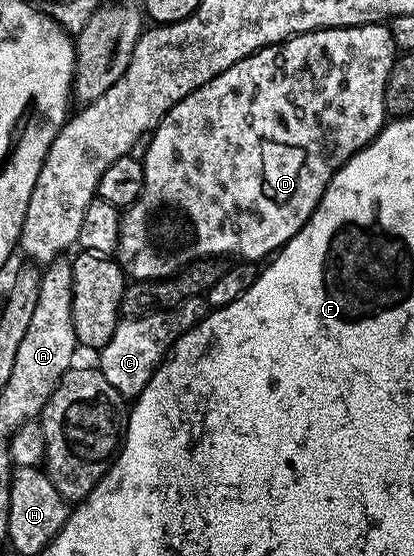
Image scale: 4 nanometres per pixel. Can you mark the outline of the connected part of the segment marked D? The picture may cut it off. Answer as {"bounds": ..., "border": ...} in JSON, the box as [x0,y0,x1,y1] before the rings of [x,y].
{"bounds":[117,22,397,281],"border":[[[380,22],[380,23],[377,23],[377,24],[362,24],[362,25],[361,25],[361,26],[353,26],[353,27],[352,27],[352,28],[319,28],[319,29],[318,29],[318,30],[316,30],[316,32],[302,32],[302,34],[301,34],[301,35],[300,35],[300,36],[293,36],[293,37],[291,37],[291,39],[289,39],[289,40],[284,40],[284,41],[283,41],[283,43],[281,43],[281,44],[277,44],[277,45],[274,45],[274,46],[272,46],[272,47],[270,47],[270,48],[263,48],[263,49],[262,49],[262,50],[261,50],[261,51],[259,51],[259,52],[255,52],[255,53],[254,53],[254,54],[253,54],[253,55],[252,55],[252,56],[246,56],[246,57],[245,57],[245,58],[241,58],[241,62],[237,62],[237,63],[236,63],[236,64],[234,64],[234,65],[233,65],[233,66],[229,66],[229,70],[225,70],[225,71],[224,71],[224,72],[222,72],[222,73],[221,73],[221,74],[217,74],[217,75],[216,75],[216,76],[214,76],[214,77],[213,77],[213,79],[211,79],[211,80],[210,80],[210,82],[209,82],[209,83],[207,83],[207,84],[206,84],[206,85],[205,85],[205,86],[201,86],[201,87],[200,87],[200,88],[198,88],[198,89],[197,89],[197,90],[193,90],[193,91],[192,91],[192,92],[190,92],[190,93],[189,93],[189,95],[188,95],[188,96],[186,96],[186,98],[185,98],[185,99],[183,99],[183,100],[182,100],[182,101],[181,101],[181,102],[177,102],[177,103],[176,103],[176,104],[175,104],[175,105],[173,105],[173,107],[171,107],[171,108],[170,108],[170,110],[168,110],[168,112],[167,112],[167,113],[166,113],[166,114],[165,114],[165,118],[164,118],[164,119],[163,119],[163,121],[162,121],[162,122],[161,122],[161,123],[160,123],[160,124],[158,124],[158,125],[157,125],[157,127],[155,127],[155,131],[154,131],[154,132],[152,132],[152,133],[150,133],[150,136],[149,136],[149,139],[148,139],[148,140],[147,140],[147,141],[146,141],[146,144],[147,144],[147,143],[148,143],[148,144],[147,144],[147,149],[145,149],[145,150],[144,150],[144,152],[141,152],[141,159],[142,159],[142,162],[143,162],[143,185],[142,185],[142,186],[141,186],[141,194],[140,194],[140,195],[139,195],[139,196],[138,196],[138,198],[136,198],[136,200],[135,200],[135,201],[134,201],[134,202],[133,202],[133,203],[132,203],[132,204],[131,204],[131,205],[130,205],[130,206],[128,206],[128,207],[127,207],[127,209],[126,209],[126,210],[125,210],[125,211],[124,211],[124,212],[123,212],[123,213],[122,213],[122,216],[121,216],[121,219],[120,219],[120,222],[119,222],[119,246],[118,246],[118,249],[117,249],[117,259],[118,259],[118,261],[119,261],[119,267],[120,267],[120,268],[122,268],[122,269],[123,269],[123,271],[124,271],[124,273],[126,273],[126,275],[127,275],[127,276],[128,276],[128,277],[130,277],[130,279],[131,279],[131,280],[132,280],[132,281],[136,281],[136,280],[163,280],[163,279],[164,279],[164,278],[165,278],[165,277],[166,277],[166,276],[174,276],[174,275],[175,275],[175,273],[176,273],[176,272],[178,272],[178,271],[179,271],[179,269],[181,269],[181,268],[186,268],[186,267],[187,267],[187,265],[189,265],[189,264],[192,264],[192,263],[193,263],[193,262],[194,262],[194,260],[201,260],[201,259],[204,259],[204,258],[228,258],[228,257],[227,257],[227,256],[235,256],[235,257],[231,257],[231,258],[238,258],[238,259],[239,259],[239,260],[240,260],[240,261],[243,261],[243,262],[259,262],[259,259],[261,259],[261,258],[262,258],[262,256],[267,256],[267,255],[268,255],[268,256],[267,256],[267,257],[270,257],[270,256],[271,256],[271,255],[272,255],[272,254],[275,254],[275,253],[278,253],[278,251],[279,251],[279,249],[280,249],[280,248],[282,248],[282,247],[283,247],[283,245],[284,245],[284,244],[288,244],[288,242],[289,242],[289,241],[290,241],[290,240],[291,240],[291,239],[293,239],[293,237],[294,237],[294,236],[296,236],[296,234],[298,234],[298,233],[299,233],[299,231],[301,231],[301,230],[302,230],[302,228],[303,228],[303,227],[304,227],[304,226],[305,226],[305,222],[306,222],[306,221],[307,221],[307,220],[308,220],[308,218],[309,218],[309,217],[311,217],[311,216],[312,216],[312,215],[313,215],[313,214],[314,214],[314,213],[315,213],[315,208],[316,208],[316,206],[318,206],[318,205],[319,205],[319,199],[320,199],[320,198],[322,198],[322,197],[323,197],[323,195],[324,195],[324,194],[325,194],[325,190],[326,190],[326,189],[327,189],[327,187],[328,187],[328,186],[329,186],[329,182],[330,182],[330,181],[331,181],[331,179],[333,179],[333,178],[334,178],[334,176],[335,176],[335,174],[336,174],[336,172],[338,172],[338,171],[339,171],[339,167],[340,167],[340,166],[342,166],[342,165],[343,165],[343,164],[344,164],[344,163],[345,163],[345,161],[346,161],[346,160],[348,160],[348,159],[349,159],[349,158],[353,158],[353,157],[354,157],[354,156],[356,156],[356,154],[357,154],[357,153],[358,153],[358,152],[360,152],[360,150],[361,150],[361,149],[362,149],[362,148],[364,148],[364,147],[365,147],[365,145],[366,145],[366,144],[370,144],[370,143],[371,143],[371,141],[372,141],[372,140],[374,140],[374,139],[375,139],[375,137],[376,137],[376,136],[378,136],[378,135],[379,135],[379,133],[380,133],[380,132],[382,132],[382,131],[383,131],[383,129],[384,129],[384,127],[385,127],[385,119],[384,119],[384,120],[383,120],[383,116],[384,116],[384,117],[386,117],[386,116],[387,116],[387,115],[388,115],[388,111],[387,111],[387,107],[386,107],[386,106],[385,106],[385,82],[386,82],[386,81],[387,81],[387,79],[388,79],[388,78],[389,78],[389,70],[390,70],[390,69],[391,69],[391,68],[392,68],[392,67],[393,67],[393,66],[394,66],[394,64],[395,64],[395,62],[396,62],[396,59],[397,59],[397,49],[396,49],[396,47],[395,47],[395,43],[394,43],[394,42],[393,42],[393,38],[392,38],[392,37],[391,37],[391,30],[390,30],[390,27],[388,27],[388,25],[387,25],[387,24],[386,24],[386,23],[383,23],[383,22]]]}

